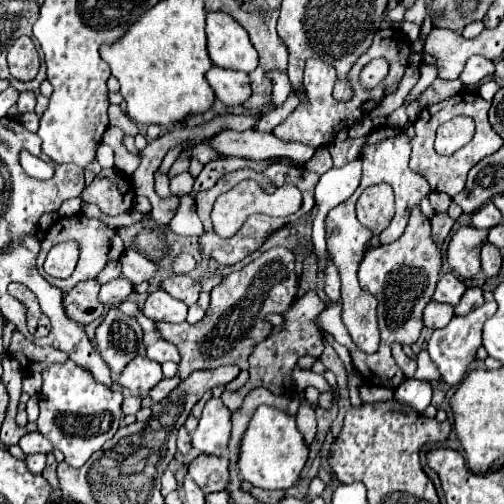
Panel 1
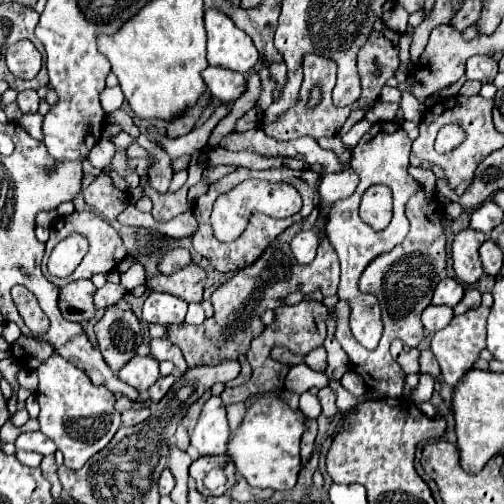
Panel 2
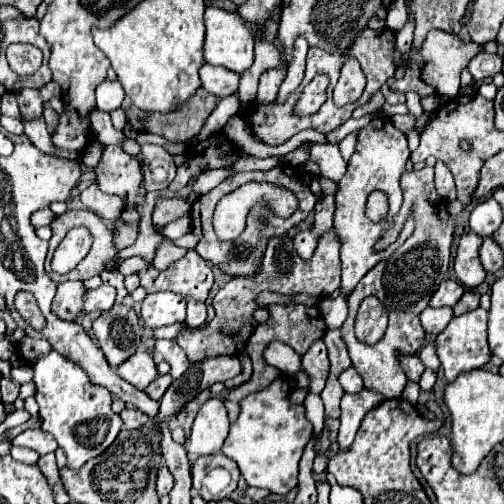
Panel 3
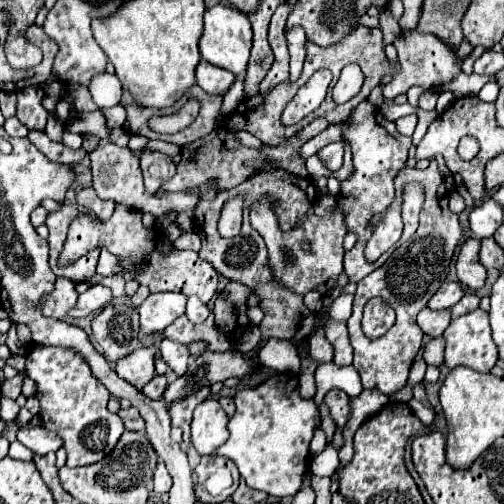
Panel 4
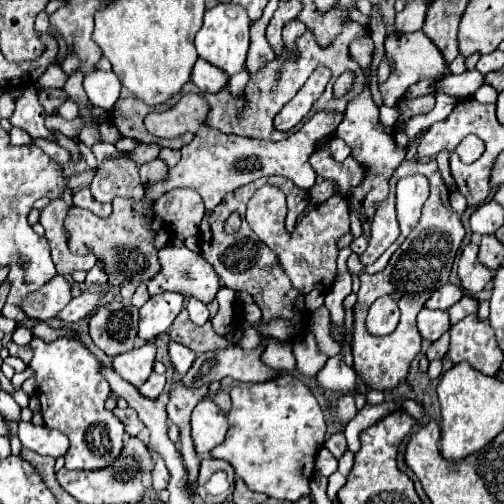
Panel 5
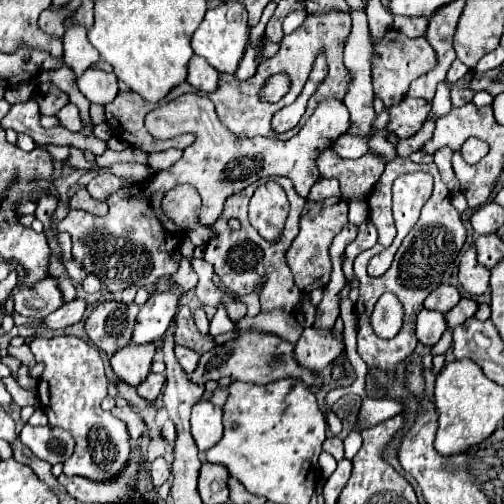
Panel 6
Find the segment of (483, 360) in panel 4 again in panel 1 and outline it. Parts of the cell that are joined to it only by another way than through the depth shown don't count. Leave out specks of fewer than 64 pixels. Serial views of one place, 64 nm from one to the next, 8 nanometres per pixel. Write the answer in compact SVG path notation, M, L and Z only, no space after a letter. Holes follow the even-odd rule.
M486 302L484 306L472 310L466 316L454 316L446 328L434 330L432 338L428 340L428 352L434 364L438 366L442 380L448 382L450 386L456 386L468 372L468 366L476 358L476 350L482 346L482 326L484 322L496 312L496 302Z

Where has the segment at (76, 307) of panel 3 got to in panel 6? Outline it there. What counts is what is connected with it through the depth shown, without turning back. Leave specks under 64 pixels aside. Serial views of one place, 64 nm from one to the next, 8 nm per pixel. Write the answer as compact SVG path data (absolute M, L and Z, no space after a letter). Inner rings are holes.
M52 276L28 288L16 286L12 290L12 296L14 296L14 308L18 314L26 318L38 318L38 320L44 320L64 304L58 278L52 278Z

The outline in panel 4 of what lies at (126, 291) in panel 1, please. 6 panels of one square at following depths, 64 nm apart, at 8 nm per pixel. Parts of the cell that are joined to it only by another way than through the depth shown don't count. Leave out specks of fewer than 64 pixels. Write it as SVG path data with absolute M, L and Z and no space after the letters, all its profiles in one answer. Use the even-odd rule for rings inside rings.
M96 284L90 290L86 290L84 294L80 294L76 308L72 308L72 312L68 316L72 316L72 318L84 318L90 312L96 312L96 310L108 306L110 302L112 302L112 290L106 288L106 286L102 286L102 284Z

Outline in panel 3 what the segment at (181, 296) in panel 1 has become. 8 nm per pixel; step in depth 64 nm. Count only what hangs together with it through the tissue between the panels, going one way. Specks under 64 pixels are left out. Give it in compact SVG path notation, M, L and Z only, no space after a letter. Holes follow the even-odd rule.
M190 250L182 260L174 262L174 264L172 264L168 270L164 270L164 272L156 270L150 262L142 260L142 258L138 258L138 256L124 260L124 262L118 266L118 270L120 270L124 276L128 276L128 274L132 274L132 272L138 272L138 274L140 274L140 286L142 286L146 292L162 292L162 290L168 290L168 292L180 294L180 296L184 296L184 298L196 298L196 300L200 300L200 302L204 302L204 300L208 298L208 292L210 292L212 282L214 282L214 274L212 274L212 270L210 270L210 264L208 264L206 260L202 260L194 250Z

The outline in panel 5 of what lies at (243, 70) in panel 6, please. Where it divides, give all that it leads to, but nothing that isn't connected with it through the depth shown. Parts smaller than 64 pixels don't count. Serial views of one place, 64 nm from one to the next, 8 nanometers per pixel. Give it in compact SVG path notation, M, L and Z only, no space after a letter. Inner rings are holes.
M244 70L244 72L236 74L236 76L232 76L232 78L230 78L230 84L228 84L228 90L230 90L230 94L232 94L232 96L240 94L240 92L244 90L246 82L248 82L248 70Z

